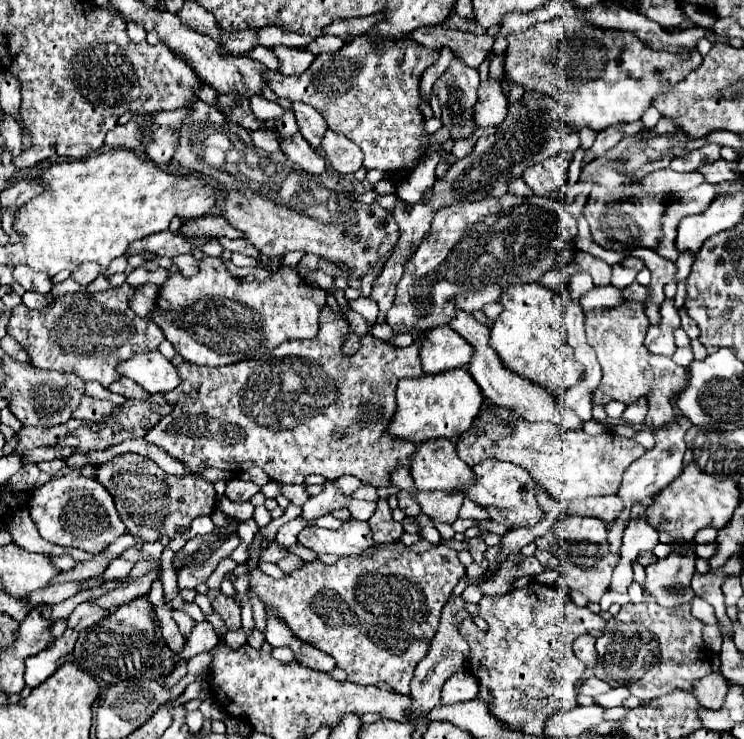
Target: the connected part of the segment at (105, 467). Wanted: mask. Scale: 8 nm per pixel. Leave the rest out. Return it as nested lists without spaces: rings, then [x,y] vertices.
[[[121,454],[101,464],[95,472],[99,482],[115,498],[115,506],[121,514],[121,520],[127,526],[127,532],[141,534],[145,542],[157,542],[161,534],[173,538],[179,532],[185,532],[197,516],[213,514],[215,510],[215,490],[209,480],[199,474],[173,476],[161,470],[151,458],[139,454]]]

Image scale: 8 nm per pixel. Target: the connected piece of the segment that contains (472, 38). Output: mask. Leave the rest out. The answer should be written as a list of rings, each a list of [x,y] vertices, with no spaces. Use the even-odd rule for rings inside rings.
[[[443,24],[435,26],[435,30],[415,30],[415,42],[427,46],[427,48],[441,48],[449,46],[453,52],[463,58],[467,66],[479,68],[481,62],[487,58],[487,54],[493,48],[495,36],[489,34],[471,34],[457,28],[447,28]]]

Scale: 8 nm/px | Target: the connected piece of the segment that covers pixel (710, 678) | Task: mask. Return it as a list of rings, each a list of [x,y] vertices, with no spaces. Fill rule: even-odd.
[[[714,673],[693,681],[692,685],[698,702],[712,710],[718,710],[722,706],[728,692],[726,678]]]

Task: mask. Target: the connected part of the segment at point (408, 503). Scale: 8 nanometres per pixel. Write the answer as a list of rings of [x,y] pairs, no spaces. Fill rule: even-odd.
[[[401,490],[397,494],[397,500],[399,500],[399,508],[405,512],[405,516],[411,516],[411,518],[417,518],[421,514],[421,506],[419,502],[415,500],[415,496],[407,490]]]

